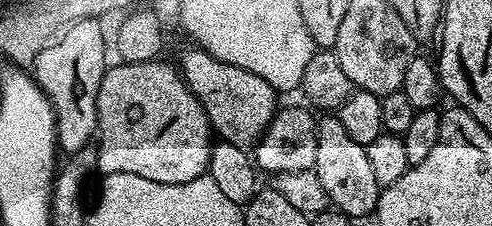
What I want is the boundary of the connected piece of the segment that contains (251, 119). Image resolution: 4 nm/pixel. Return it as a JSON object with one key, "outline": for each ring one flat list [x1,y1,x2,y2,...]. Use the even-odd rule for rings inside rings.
{"outline":[[189,49,182,54,180,73,186,87,204,108,211,131,217,137,219,134,227,147,253,151,279,109,279,95,272,84,268,84,268,80,260,80,260,76,244,72,244,68,236,68,236,64,224,64,213,58,207,50]]}

